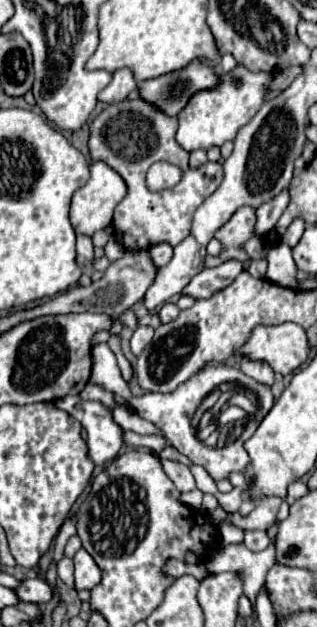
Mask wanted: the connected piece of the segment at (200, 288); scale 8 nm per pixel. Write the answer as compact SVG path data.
M228 259L218 267L204 267L198 275L192 277L192 281L184 287L184 295L192 295L196 299L212 297L216 291L228 287L240 273L244 271L244 265L236 259Z

